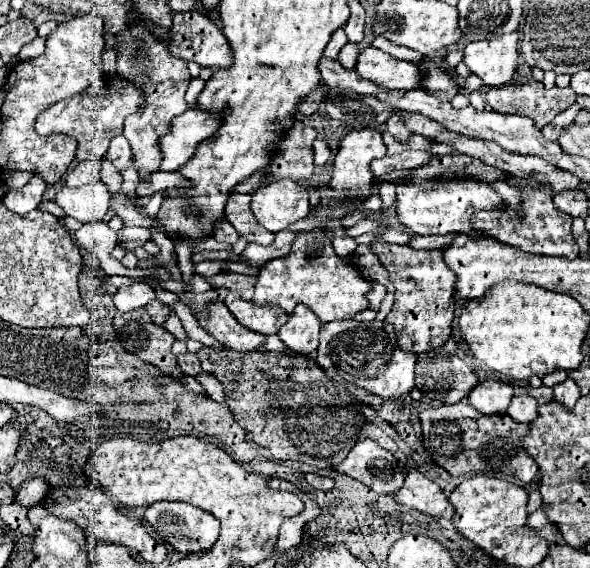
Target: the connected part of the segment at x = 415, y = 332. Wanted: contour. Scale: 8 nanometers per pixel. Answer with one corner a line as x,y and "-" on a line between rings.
376,238
370,244
380,264
388,270
390,282
396,286
394,308
386,322
394,326
398,346
404,352
428,352
440,348
452,334
452,320
456,310
456,276
444,264
440,250
414,250
412,246
398,246

